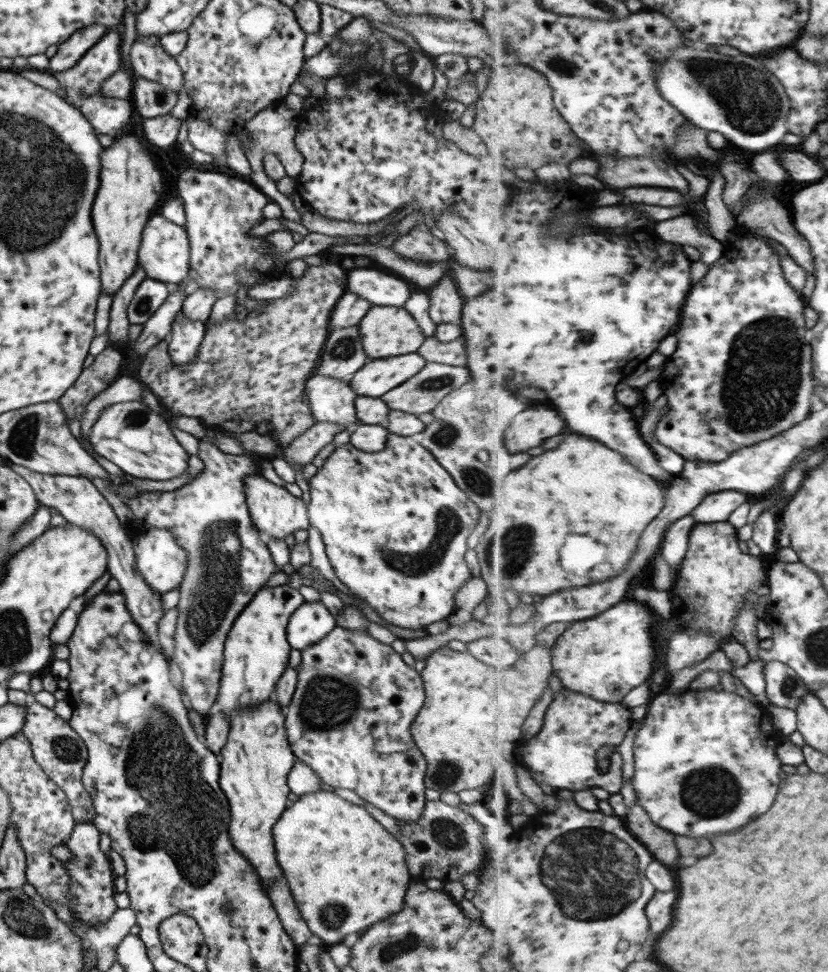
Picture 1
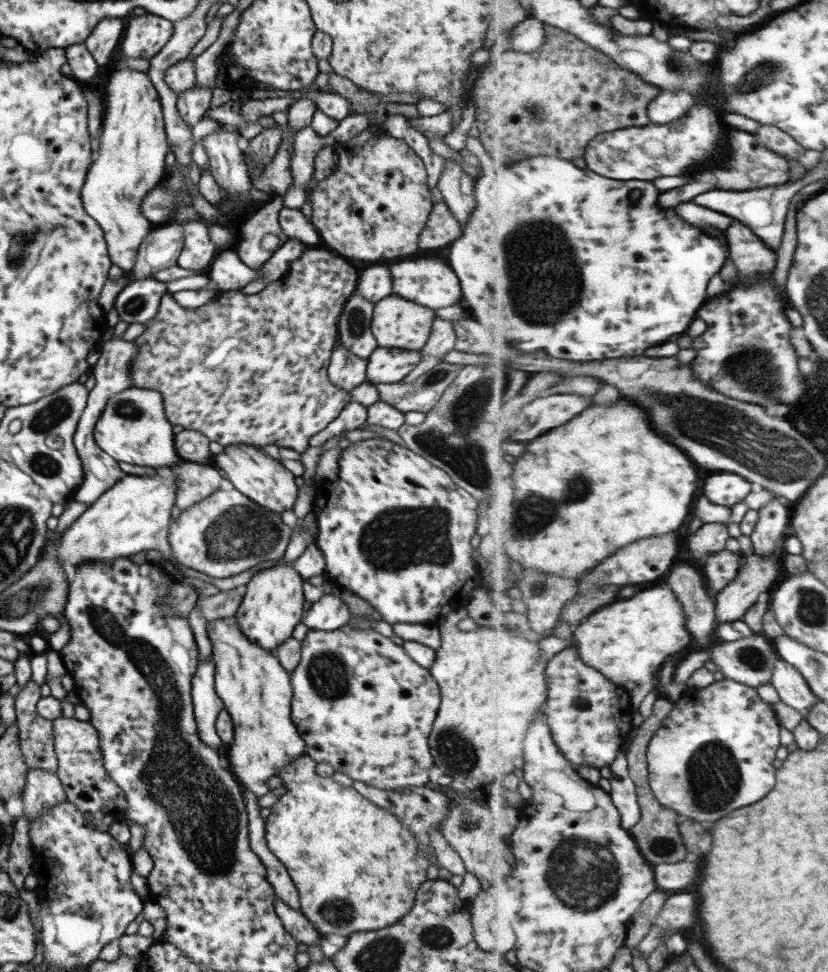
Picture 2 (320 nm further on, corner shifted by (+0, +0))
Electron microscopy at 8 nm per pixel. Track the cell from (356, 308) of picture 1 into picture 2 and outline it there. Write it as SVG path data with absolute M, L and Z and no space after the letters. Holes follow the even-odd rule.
M373 266L361 272L354 290L361 298L377 302L392 294L392 280L388 266Z

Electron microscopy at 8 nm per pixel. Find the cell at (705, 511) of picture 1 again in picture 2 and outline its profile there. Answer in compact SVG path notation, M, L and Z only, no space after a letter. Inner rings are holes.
M713 474L704 486L706 498L714 504L731 507L744 502L752 492L752 483L739 474Z

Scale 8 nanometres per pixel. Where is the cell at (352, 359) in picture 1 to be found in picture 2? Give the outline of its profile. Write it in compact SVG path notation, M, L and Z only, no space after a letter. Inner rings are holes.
M353 292L345 301L337 322L337 344L344 346L350 353L366 359L377 347L373 338L370 322L373 302L361 298Z

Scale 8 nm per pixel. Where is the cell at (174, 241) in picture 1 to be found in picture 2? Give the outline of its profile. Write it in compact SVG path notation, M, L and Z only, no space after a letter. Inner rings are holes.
M202 220L182 224L183 246L178 254L176 266L185 270L207 269L218 253L218 248L209 238L208 224Z

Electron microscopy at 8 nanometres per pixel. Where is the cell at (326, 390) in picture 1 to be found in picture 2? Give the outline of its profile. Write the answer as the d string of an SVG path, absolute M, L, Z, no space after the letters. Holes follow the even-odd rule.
M336 344L326 370L328 379L337 388L349 393L352 388L366 381L366 364L366 359L359 358L344 346Z

